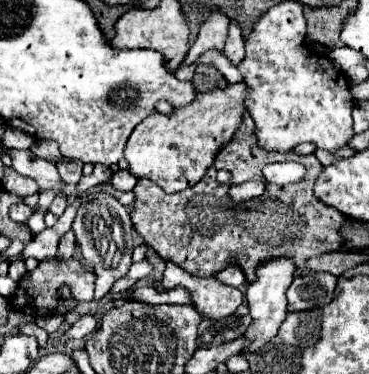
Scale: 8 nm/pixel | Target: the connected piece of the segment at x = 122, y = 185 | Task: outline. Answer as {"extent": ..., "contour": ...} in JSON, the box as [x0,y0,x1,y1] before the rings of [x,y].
{"extent":[110,170,136,192],"contour":[[[126,170],[114,172],[110,182],[112,182],[112,186],[114,186],[116,190],[122,190],[122,192],[130,192],[130,190],[136,186],[136,178],[134,178],[130,172],[126,172]]]}

